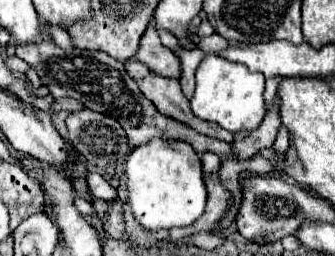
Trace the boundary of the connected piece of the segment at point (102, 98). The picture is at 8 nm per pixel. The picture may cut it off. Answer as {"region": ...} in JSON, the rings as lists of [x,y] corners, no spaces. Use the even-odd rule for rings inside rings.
{"region":[[[42,40],[36,46],[24,46],[20,48],[20,58],[26,60],[36,74],[40,76],[42,84],[48,86],[50,94],[54,98],[62,98],[62,96],[70,96],[80,100],[86,108],[108,114],[112,118],[116,118],[122,128],[128,134],[128,142],[132,146],[142,146],[146,142],[150,142],[152,138],[162,138],[162,140],[182,140],[188,142],[198,154],[204,152],[214,152],[216,156],[220,156],[222,160],[222,168],[220,168],[220,179],[227,190],[230,190],[234,197],[233,208],[238,208],[241,199],[241,189],[238,182],[239,175],[242,172],[252,172],[258,176],[266,176],[272,172],[272,162],[268,158],[264,158],[262,154],[254,154],[252,158],[240,158],[236,152],[232,152],[232,146],[208,136],[198,134],[196,130],[188,128],[182,122],[176,122],[172,118],[162,116],[152,102],[148,102],[148,98],[144,98],[144,94],[140,94],[136,82],[130,78],[130,74],[124,68],[124,62],[108,56],[106,52],[98,52],[98,50],[62,50],[60,46],[56,46],[52,40]]]}

